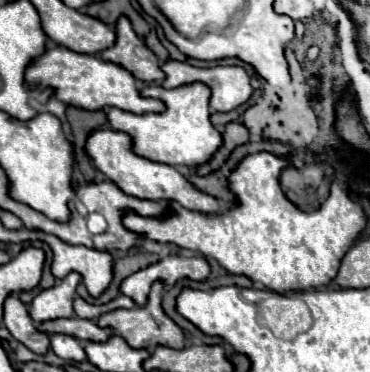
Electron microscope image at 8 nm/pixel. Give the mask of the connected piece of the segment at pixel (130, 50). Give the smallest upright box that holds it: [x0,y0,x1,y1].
[102,17,164,81]

